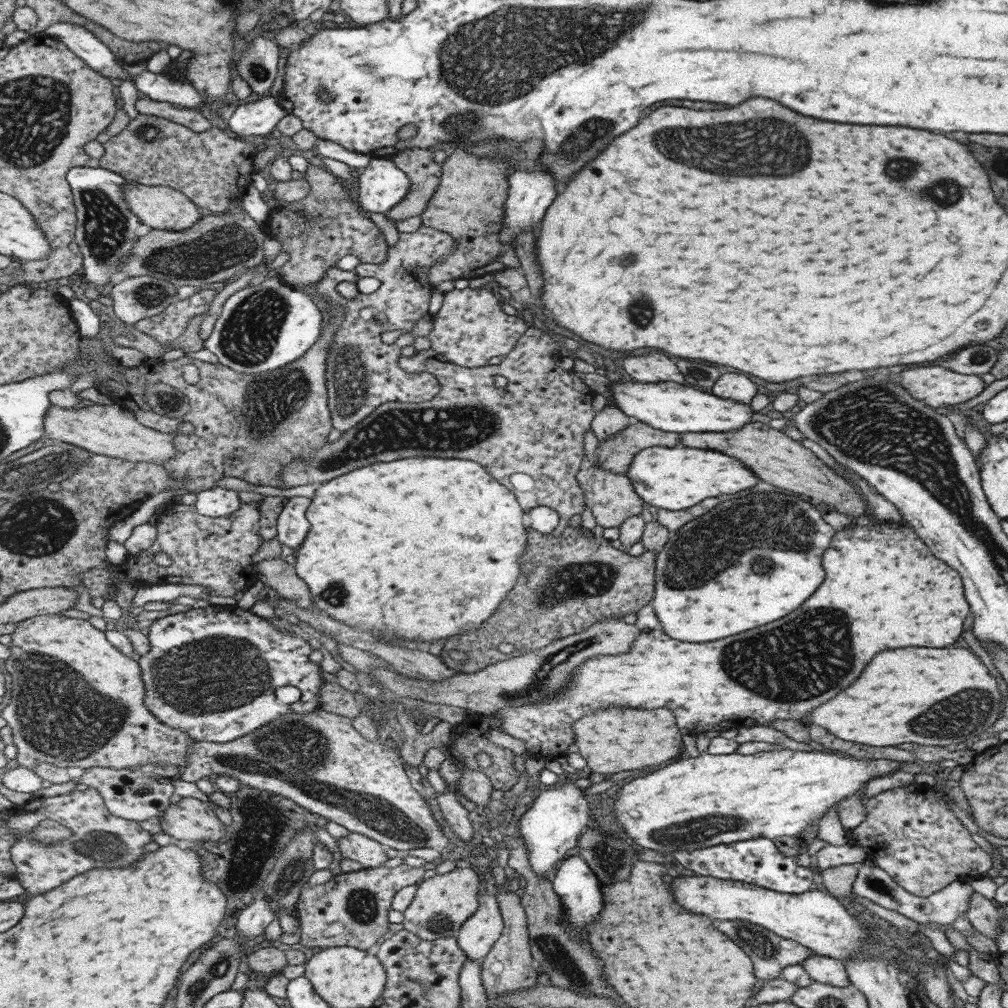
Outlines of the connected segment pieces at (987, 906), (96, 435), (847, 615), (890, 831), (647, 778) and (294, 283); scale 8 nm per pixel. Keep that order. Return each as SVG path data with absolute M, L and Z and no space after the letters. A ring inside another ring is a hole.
M973 891L965 916L972 928L989 940L995 941L1000 935L1000 920L1004 916L993 900L985 900L981 894Z
M117 401L112 405L74 406L69 409L51 406L45 419L46 436L55 442L76 444L92 454L111 456L133 462L155 462L163 465L178 453L174 435L147 428L131 410Z
M869 524L869 526L846 526L840 531L835 531L831 537L831 544L829 548L825 548L823 556L821 556L821 568L825 572L825 578L823 582L819 584L819 588L813 592L813 596L809 596L809 600L805 600L805 604L801 604L801 608L797 608L795 612L789 612L789 616L783 616L779 620L773 620L765 626L759 626L759 628L753 628L753 630L747 630L747 632L741 632L741 634L735 634L735 640L733 636L727 636L723 640L713 640L713 642L703 642L703 644L687 644L687 642L677 642L677 640L669 640L669 636L665 636L665 633L659 628L647 630L639 633L639 636L632 642L630 646L631 650L625 652L625 654L617 654L617 656L603 656L598 654L593 658L588 658L585 664L581 664L581 668L577 668L577 672L571 676L569 684L565 686L565 692L559 696L548 696L541 702L534 702L534 704L524 704L523 706L509 706L507 708L500 708L493 712L488 717L498 717L501 714L501 732L509 735L512 738L520 739L525 742L525 751L533 760L555 760L558 757L567 756L567 748L569 745L575 742L575 734L573 734L572 722L585 716L585 712L593 712L597 708L607 708L607 706L625 706L625 708L669 708L675 716L675 724L680 728L687 729L690 735L698 733L705 733L706 731L722 731L725 729L740 727L751 727L753 725L766 725L772 720L777 720L777 714L779 718L785 720L801 720L805 718L813 708L821 706L823 702L827 702L829 698L833 698L837 692L845 690L851 682L853 682L853 676L857 678L861 674L861 670L865 668L865 664L881 650L889 650L889 648L905 648L905 646L927 646L927 648L945 648L949 644L953 644L959 634L961 634L961 626L963 626L963 620L967 618L969 614L969 608L967 608L967 602L963 600L963 590L961 590L961 582L959 582L959 576L947 568L941 560L933 558L931 552L927 550L925 544L921 544L919 537L908 528L908 526L901 526L901 524ZM847 638L849 638L849 654L851 654L851 664L849 664L849 670L847 670ZM737 676L737 684L739 686L745 686L745 688L735 688L733 686L733 678Z
M912 782L901 787L885 790L865 802L865 813L862 821L847 834L849 842L865 853L864 860L869 860L876 868L881 868L895 884L913 896L926 897L950 882L969 880L992 873L992 862L972 839L963 824L936 797L933 787Z
M788 749L749 755L702 752L624 783L616 792L612 812L623 826L625 834L635 840L635 844L659 852L665 848L663 856L669 859L674 849L695 850L757 837L771 840L775 836L798 836L806 832L808 826L820 819L833 805L862 790L861 784L897 770L899 762L895 760L855 759L844 753Z
M310 161L310 170L306 173L309 184L309 193L306 197L295 202L281 201L272 208L269 213L265 232L269 237L276 238L282 245L282 251L289 254L290 259L278 270L278 275L291 287L303 289L312 284L319 284L324 279L326 272L335 267L344 256L352 254L362 263L383 264L389 258L389 248L385 242L383 232L379 226L367 217L360 208L360 204L353 200L349 189L321 163Z

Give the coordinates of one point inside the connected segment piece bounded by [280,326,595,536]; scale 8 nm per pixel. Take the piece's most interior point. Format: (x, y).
(527, 435)

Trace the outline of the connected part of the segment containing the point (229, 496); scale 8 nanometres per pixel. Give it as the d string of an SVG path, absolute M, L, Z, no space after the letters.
M216 486L198 492L197 496L198 499L195 504L198 508L197 512L211 518L232 515L243 504L237 491Z

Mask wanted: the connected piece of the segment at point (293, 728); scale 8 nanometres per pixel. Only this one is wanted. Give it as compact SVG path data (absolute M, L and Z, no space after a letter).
M317 709L312 713L281 715L255 732L233 742L213 743L199 741L189 751L189 764L180 774L187 782L197 782L211 774L228 775L242 784L269 794L281 795L310 813L344 826L349 832L363 834L397 850L399 853L413 848L444 848L447 838L433 822L427 804L405 780L403 758L397 750L376 742L369 742L355 728L351 718L335 712Z

